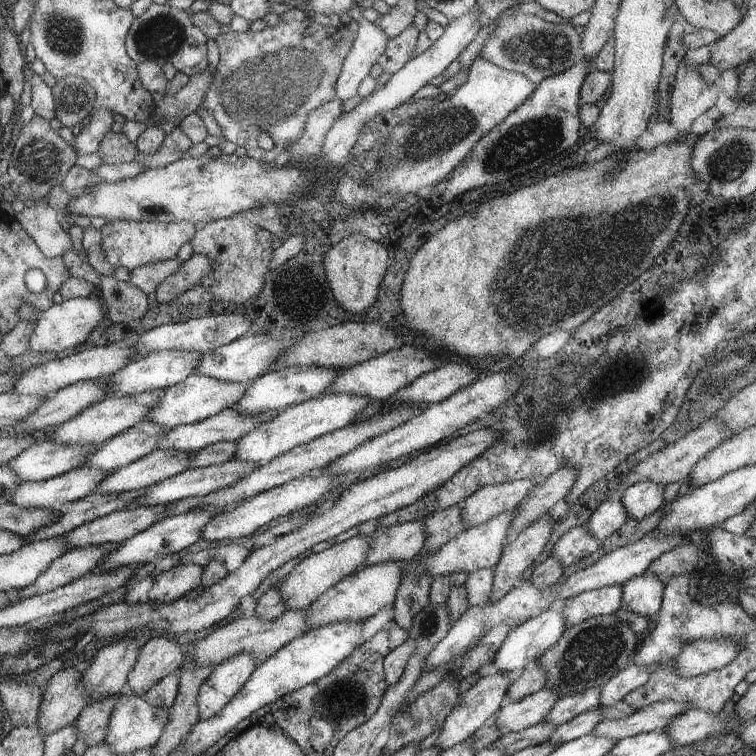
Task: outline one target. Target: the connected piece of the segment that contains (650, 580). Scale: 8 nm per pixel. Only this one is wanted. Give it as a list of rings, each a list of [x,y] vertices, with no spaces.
[[[638,575],[622,586],[622,608],[649,620],[661,607],[665,584],[654,575]]]

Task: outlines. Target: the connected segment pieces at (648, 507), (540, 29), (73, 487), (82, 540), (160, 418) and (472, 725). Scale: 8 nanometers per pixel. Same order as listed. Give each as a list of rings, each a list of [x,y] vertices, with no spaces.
[[[642,481],[626,488],[621,503],[628,519],[642,520],[654,514],[665,504],[664,485]]]
[[[505,12],[496,19],[496,31],[486,41],[480,56],[484,55],[490,63],[509,71],[522,73],[535,85],[550,75],[564,72],[585,58],[581,49],[581,35],[576,32],[570,20],[556,24],[536,15],[508,16]]]
[[[84,466],[45,481],[24,481],[11,502],[24,508],[44,507],[57,511],[63,503],[94,493],[111,472]]]
[[[165,505],[131,506],[97,518],[65,534],[69,548],[104,543],[120,544],[153,524],[169,516],[171,508]]]
[[[192,374],[186,380],[165,389],[160,402],[146,415],[146,421],[161,424],[166,430],[194,424],[217,415],[226,409],[236,407],[241,402],[250,383],[235,383],[218,380],[211,376]]]
[[[498,671],[480,679],[464,693],[458,706],[454,708],[453,715],[448,716],[442,726],[441,735],[438,736],[435,744],[438,750],[448,750],[462,741],[465,741],[475,730],[478,730],[497,710],[502,706],[502,697],[506,696],[511,680],[506,673]]]

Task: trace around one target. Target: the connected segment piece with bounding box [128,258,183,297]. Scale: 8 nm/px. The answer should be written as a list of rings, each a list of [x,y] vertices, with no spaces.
[[[168,259],[158,263],[150,263],[136,267],[128,284],[140,288],[144,294],[152,297],[156,287],[171,274],[174,274],[183,262],[179,259]]]

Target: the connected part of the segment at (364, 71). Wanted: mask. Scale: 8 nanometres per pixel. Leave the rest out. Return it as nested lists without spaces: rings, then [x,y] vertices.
[[[354,12],[352,18],[359,22],[353,48],[341,68],[336,89],[336,99],[348,100],[358,92],[358,85],[371,74],[372,66],[384,54],[389,36],[376,24],[368,21],[362,12]]]

